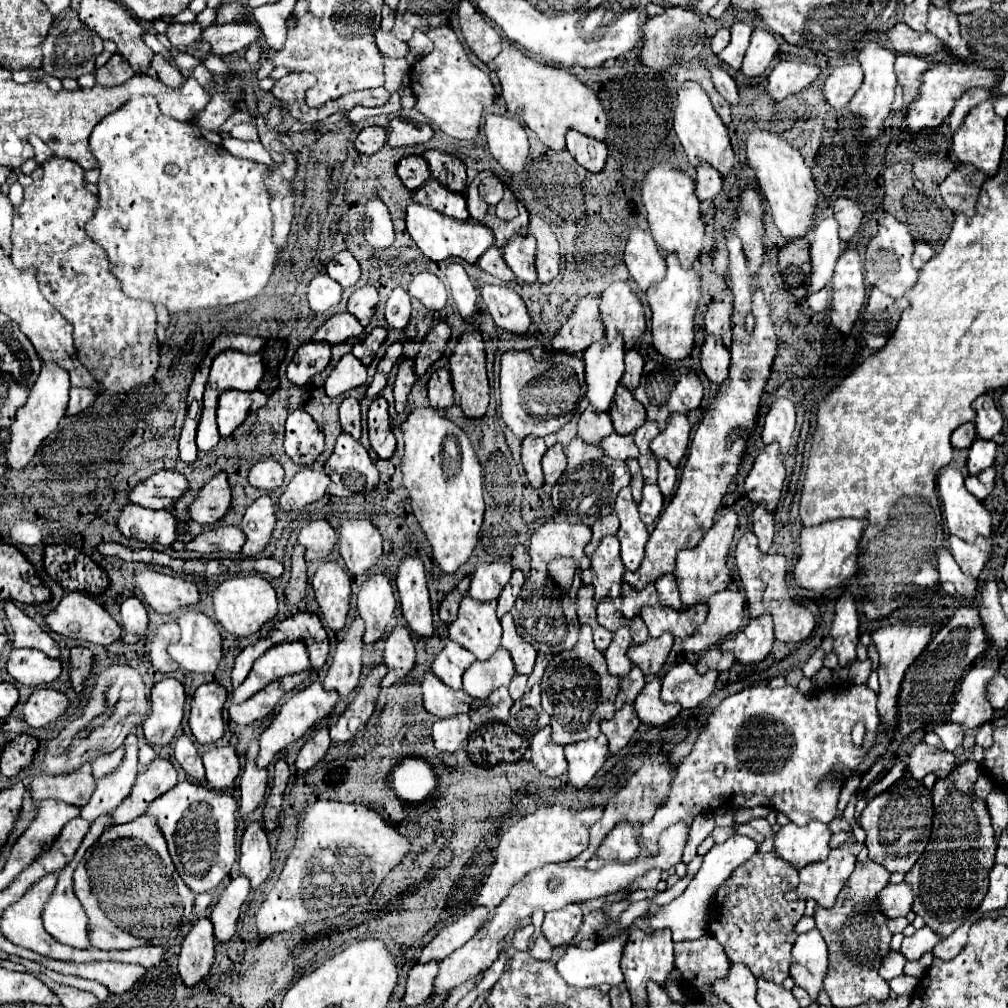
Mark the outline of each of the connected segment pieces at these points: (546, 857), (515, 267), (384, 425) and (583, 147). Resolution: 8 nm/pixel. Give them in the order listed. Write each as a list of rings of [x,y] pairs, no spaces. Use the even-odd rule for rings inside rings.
[[[542,806],[534,814],[528,814],[514,822],[502,836],[498,844],[498,856],[492,866],[492,874],[484,882],[484,886],[478,892],[476,906],[488,908],[488,918],[492,916],[494,908],[502,902],[504,896],[508,896],[510,888],[520,882],[528,872],[550,864],[550,862],[562,862],[572,860],[580,852],[588,848],[588,830],[594,822],[602,818],[602,808],[588,808],[588,810],[570,810],[562,806]]]
[[[514,236],[512,242],[502,248],[502,256],[518,280],[526,284],[536,282],[536,240],[532,236]]]
[[[378,396],[370,410],[368,410],[368,438],[372,450],[380,458],[390,458],[396,450],[396,438],[390,428],[390,418],[388,418],[388,404],[382,396]]]
[[[570,130],[566,136],[566,148],[574,160],[584,166],[588,172],[602,172],[608,160],[608,148],[604,142],[588,138],[576,130]]]

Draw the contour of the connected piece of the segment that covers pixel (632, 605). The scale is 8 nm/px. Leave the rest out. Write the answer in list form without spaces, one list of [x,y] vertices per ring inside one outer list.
[[[626,584],[622,586],[622,594],[618,598],[620,610],[626,618],[634,618],[640,614],[644,606],[654,606],[656,604],[656,588],[650,584],[644,590],[630,590]]]

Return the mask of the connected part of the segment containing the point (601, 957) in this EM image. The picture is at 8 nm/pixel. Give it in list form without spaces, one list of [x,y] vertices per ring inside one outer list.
[[[626,929],[622,934],[600,942],[594,950],[570,946],[570,950],[566,950],[566,954],[558,960],[556,970],[570,986],[576,988],[600,986],[604,982],[610,986],[618,986],[622,980],[620,958],[628,935],[629,930]]]

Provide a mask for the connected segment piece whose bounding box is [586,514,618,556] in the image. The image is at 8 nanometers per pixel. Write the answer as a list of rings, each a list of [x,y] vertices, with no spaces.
[[[608,514],[608,516],[596,520],[594,526],[592,526],[592,540],[590,540],[590,544],[586,546],[586,554],[590,556],[590,554],[596,550],[596,546],[600,544],[600,540],[602,540],[604,536],[616,534],[616,532],[618,532],[618,518],[616,518],[614,514]]]

